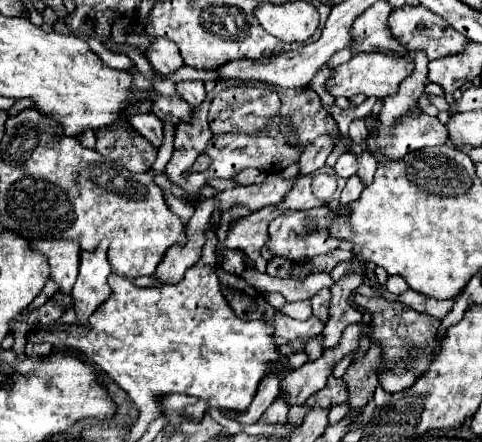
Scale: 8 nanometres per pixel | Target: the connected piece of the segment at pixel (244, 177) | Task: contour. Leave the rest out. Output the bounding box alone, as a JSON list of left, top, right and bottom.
[234,168,266,186]

